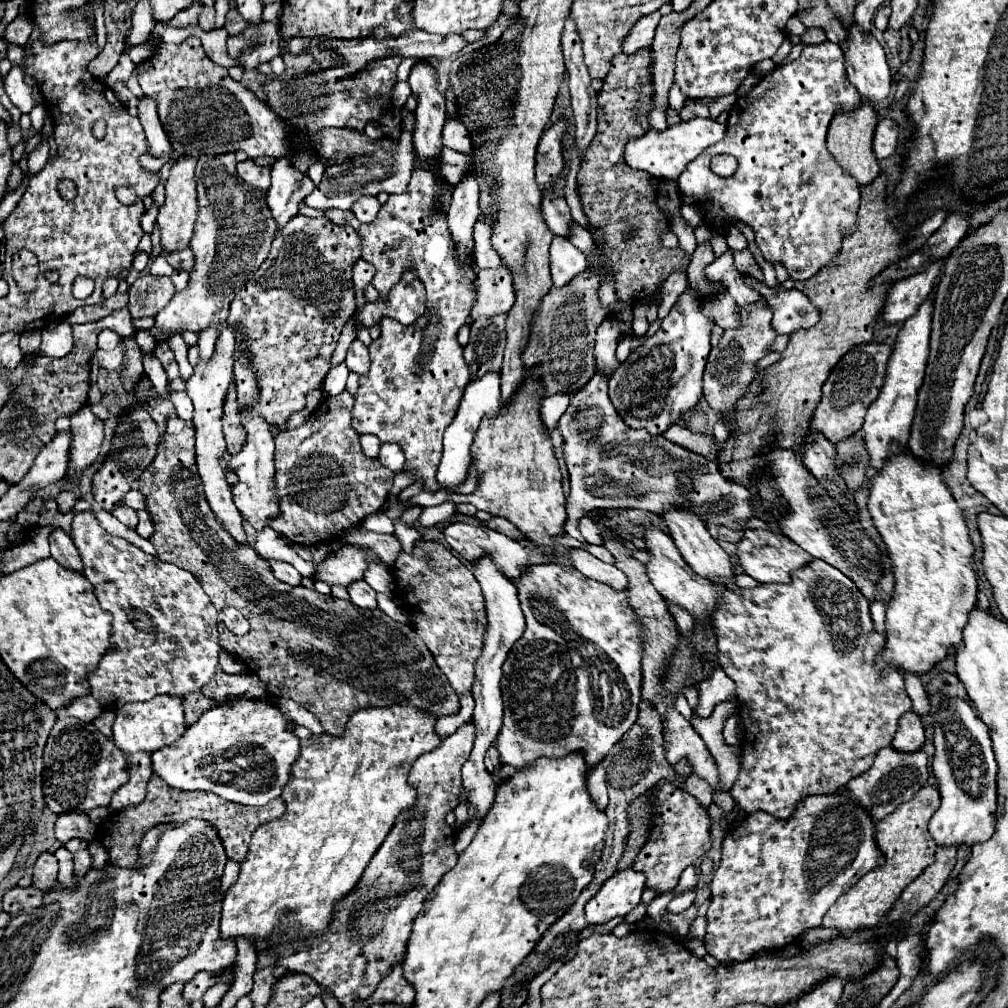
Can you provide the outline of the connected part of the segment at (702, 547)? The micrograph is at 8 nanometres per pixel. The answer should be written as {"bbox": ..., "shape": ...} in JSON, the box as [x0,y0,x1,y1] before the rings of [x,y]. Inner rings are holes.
{"bbox":[663,507,739,593],"shape":[[[671,507],[663,513],[663,519],[669,525],[669,535],[675,541],[681,557],[687,561],[687,565],[701,577],[715,581],[719,585],[723,585],[727,591],[739,593],[739,587],[735,583],[735,575],[733,575],[733,567],[731,567],[731,557],[725,553],[725,549],[709,535],[707,527],[703,525],[703,521],[699,521],[697,515],[691,515],[687,511],[671,511]]]}

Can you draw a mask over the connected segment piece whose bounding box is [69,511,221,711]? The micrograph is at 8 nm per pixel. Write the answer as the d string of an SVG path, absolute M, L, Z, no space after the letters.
M91 511L75 513L69 535L83 559L83 573L91 581L101 607L113 615L113 647L101 657L97 669L87 675L87 683L91 687L89 693L105 709L115 711L127 703L149 701L155 695L171 695L181 699L183 695L195 693L207 685L217 673L221 645L217 631L217 609L211 605L195 577L185 569L147 555L129 541L103 531L101 523Z

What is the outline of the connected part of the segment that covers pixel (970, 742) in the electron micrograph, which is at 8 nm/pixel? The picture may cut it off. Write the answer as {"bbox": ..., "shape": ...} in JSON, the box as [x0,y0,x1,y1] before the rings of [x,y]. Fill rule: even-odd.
{"bbox":[929,697,997,847],"shape":[[[943,697],[935,715],[933,773],[939,781],[941,807],[929,821],[929,833],[939,847],[973,847],[991,839],[997,807],[997,761],[993,757],[987,725],[975,715],[975,707],[959,697]]]}

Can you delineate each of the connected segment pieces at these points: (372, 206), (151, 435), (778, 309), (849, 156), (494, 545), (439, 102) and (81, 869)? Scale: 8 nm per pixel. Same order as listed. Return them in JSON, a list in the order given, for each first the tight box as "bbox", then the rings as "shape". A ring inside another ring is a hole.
[{"bbox":[351,195,381,223],"shape":[[[367,195],[367,197],[359,199],[359,201],[355,201],[353,207],[351,207],[351,211],[353,211],[353,215],[355,215],[361,223],[371,223],[371,221],[377,217],[379,207],[381,207],[381,203],[377,201],[377,197],[369,197],[369,195]]]},{"bbox":[91,375,161,511],"shape":[[[143,375],[141,381],[135,385],[135,391],[133,391],[133,395],[137,397],[139,403],[135,403],[133,407],[123,411],[121,417],[117,417],[117,433],[113,435],[113,441],[111,441],[113,451],[103,461],[101,469],[93,475],[93,481],[91,481],[93,497],[95,497],[97,503],[101,503],[101,507],[105,511],[111,511],[111,509],[121,505],[121,497],[133,487],[133,483],[141,477],[145,467],[155,459],[161,437],[159,437],[159,431],[157,431],[157,423],[151,419],[149,411],[145,409],[147,397],[151,393],[153,393],[153,385],[147,379],[147,375]]]},{"bbox":[742,273,819,333],"shape":[[[743,273],[742,280],[749,287],[759,291],[769,307],[773,307],[773,321],[771,325],[775,331],[781,333],[793,333],[797,329],[807,329],[819,321],[819,311],[815,311],[813,303],[797,289],[771,289],[753,276]]]},{"bbox":[827,105,881,187],"shape":[[[861,105],[859,109],[855,109],[855,113],[837,113],[829,127],[827,149],[833,155],[833,159],[839,163],[839,167],[845,169],[859,183],[859,187],[873,183],[875,177],[881,173],[881,167],[873,153],[875,127],[877,127],[877,113],[871,105]]]},{"bbox":[443,523,551,579],"shape":[[[449,523],[447,527],[443,527],[443,535],[447,539],[447,543],[451,545],[453,551],[457,551],[465,561],[473,559],[475,555],[479,555],[479,551],[491,551],[491,555],[495,555],[495,563],[499,563],[499,569],[509,577],[515,579],[521,575],[521,569],[533,563],[547,563],[551,561],[549,555],[543,555],[535,549],[535,545],[523,545],[519,541],[513,541],[497,531],[491,531],[487,527],[479,527],[479,525],[463,525],[463,523]]]},{"bbox":[407,59,447,163],"shape":[[[419,59],[413,69],[411,75],[407,79],[407,83],[411,85],[413,95],[417,97],[417,109],[415,109],[415,129],[413,129],[413,143],[415,143],[415,151],[417,155],[427,161],[433,163],[435,155],[439,155],[441,145],[441,127],[447,119],[447,109],[445,109],[445,97],[437,91],[437,67],[427,61],[427,59]]]},{"bbox":[73,849,91,877],"shape":[[[81,849],[77,853],[73,853],[73,863],[75,863],[75,873],[81,877],[85,875],[85,871],[91,867],[91,853],[87,849]]]}]

